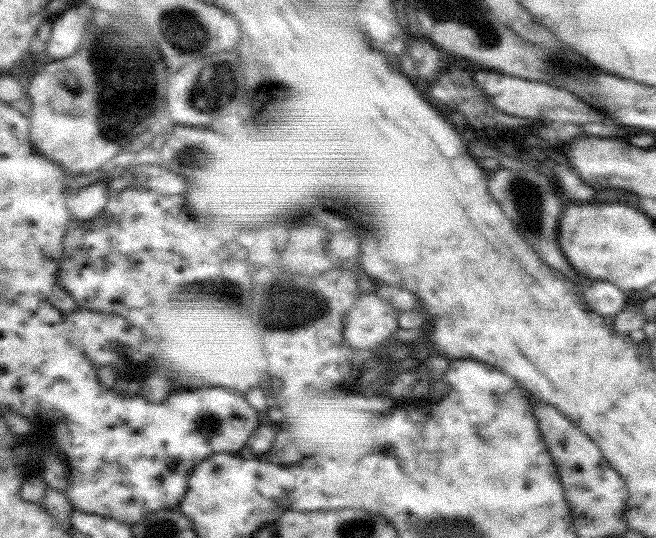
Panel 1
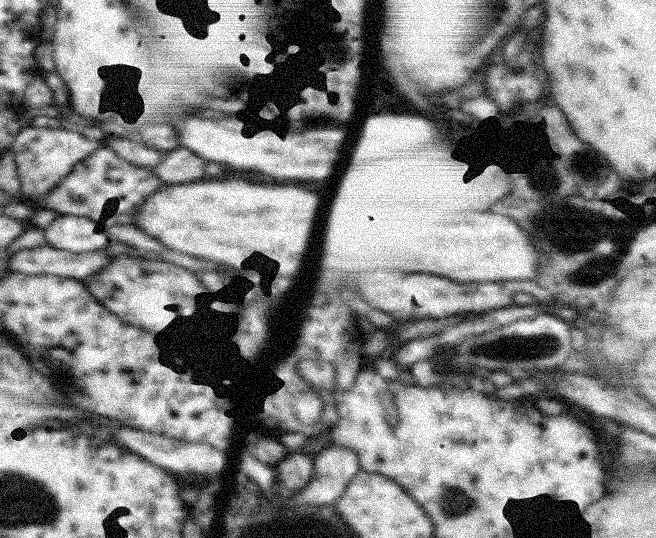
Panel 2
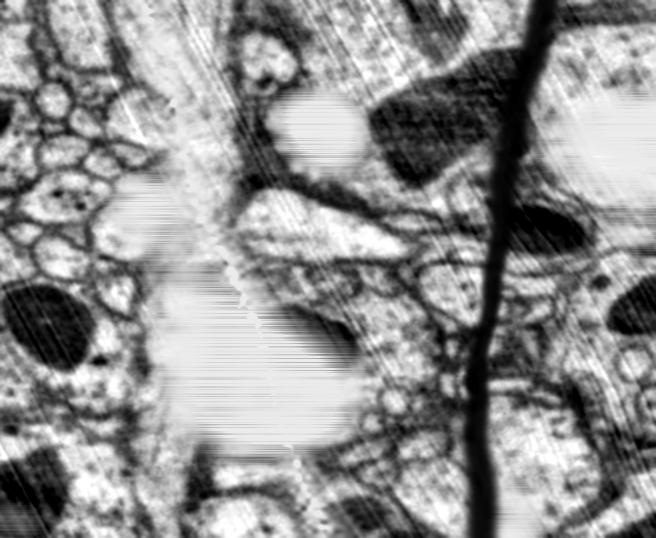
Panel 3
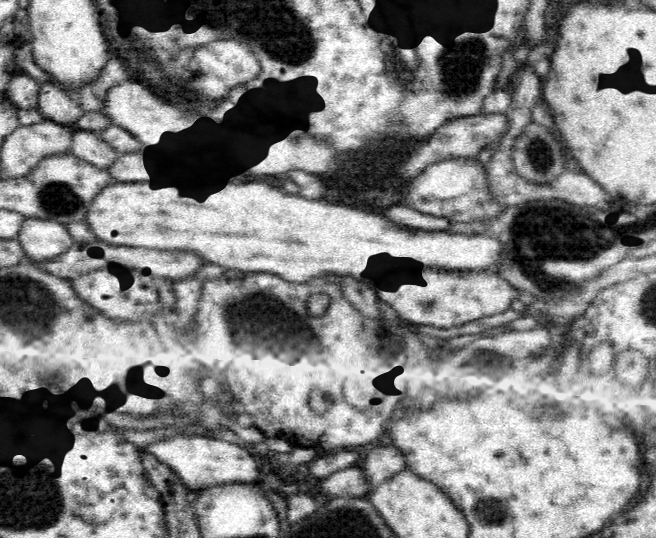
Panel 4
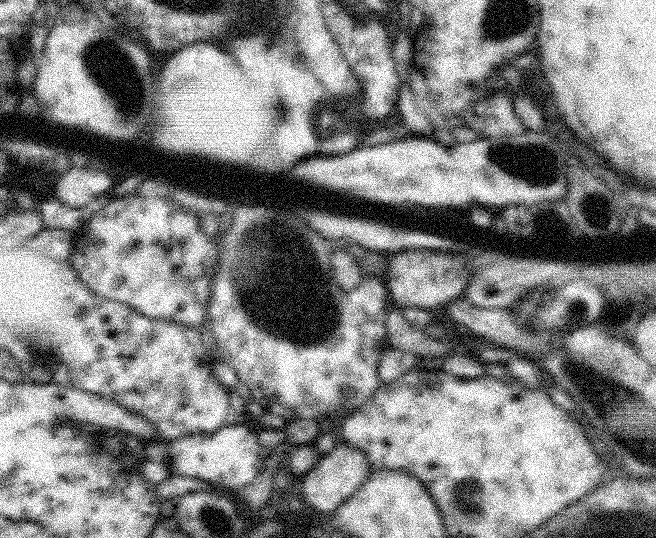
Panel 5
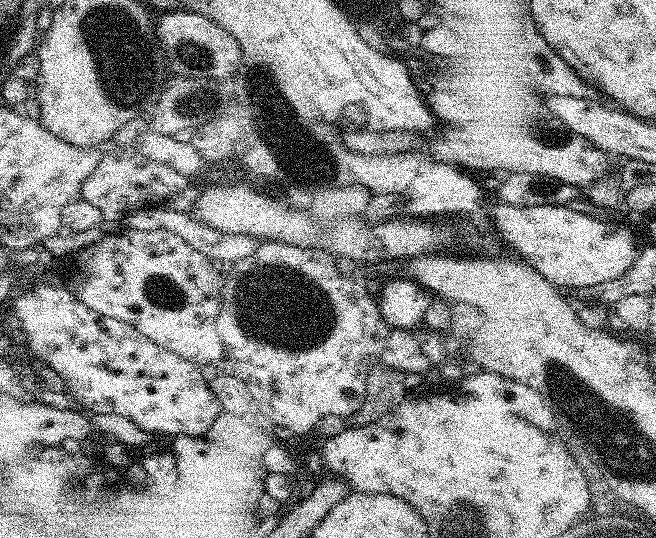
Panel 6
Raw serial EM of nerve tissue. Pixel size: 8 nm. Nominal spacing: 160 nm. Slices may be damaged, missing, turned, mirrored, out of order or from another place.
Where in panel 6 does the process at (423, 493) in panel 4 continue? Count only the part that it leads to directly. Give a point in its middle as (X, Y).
(378, 535)

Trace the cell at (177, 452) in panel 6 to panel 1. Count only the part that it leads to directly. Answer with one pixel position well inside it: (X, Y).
(483, 521)

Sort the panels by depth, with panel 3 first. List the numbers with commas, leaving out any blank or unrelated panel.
3, 4, 2, 5, 6, 1

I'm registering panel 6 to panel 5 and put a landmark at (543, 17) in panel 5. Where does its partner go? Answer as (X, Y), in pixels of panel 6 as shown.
(545, 1)

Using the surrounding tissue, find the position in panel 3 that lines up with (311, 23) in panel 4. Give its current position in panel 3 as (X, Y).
(340, 18)

